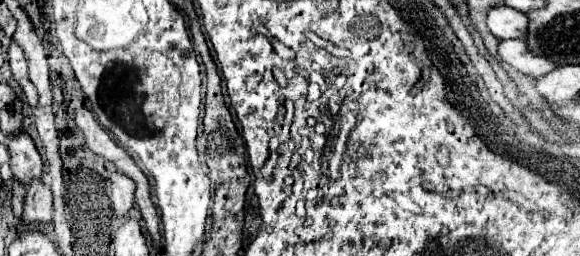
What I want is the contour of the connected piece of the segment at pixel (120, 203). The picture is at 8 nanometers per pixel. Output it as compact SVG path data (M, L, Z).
M113 172L109 174L109 182L111 182L111 194L115 194L115 200L111 200L113 210L117 212L117 216L127 216L127 212L131 210L135 202L133 200L133 192L135 192L133 180L127 178L125 174Z

